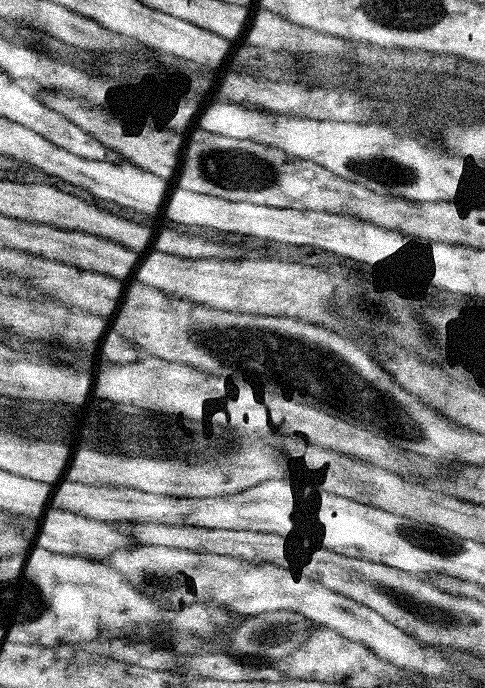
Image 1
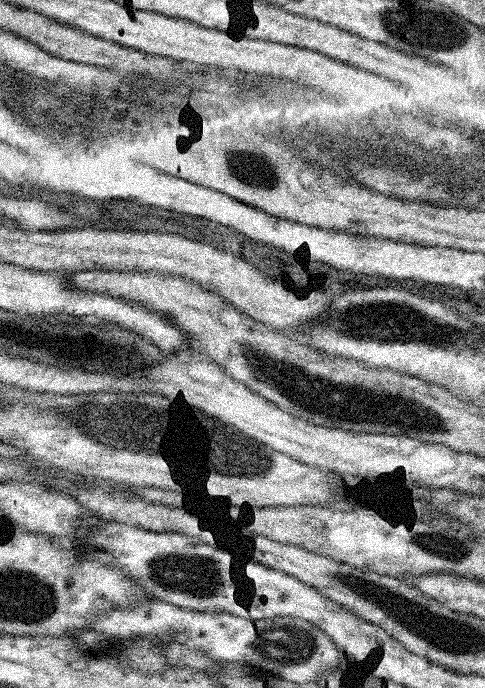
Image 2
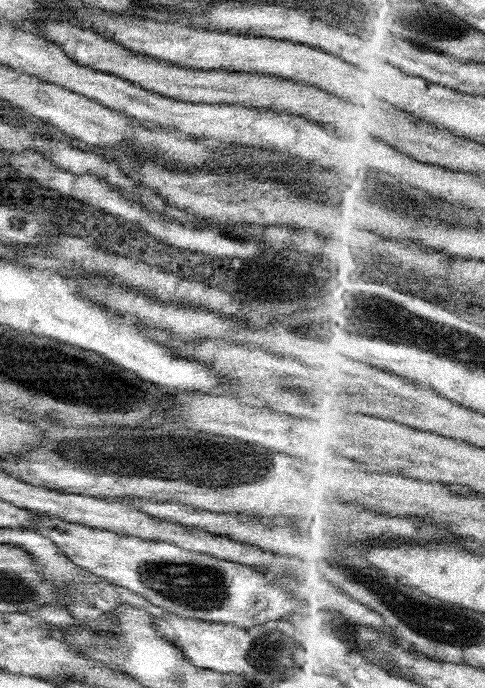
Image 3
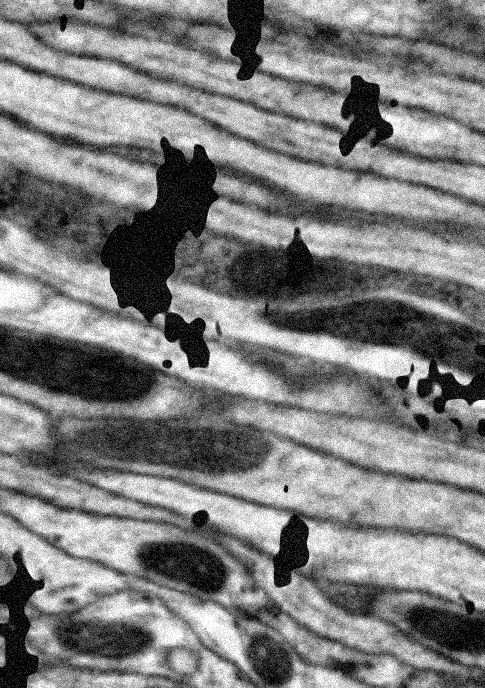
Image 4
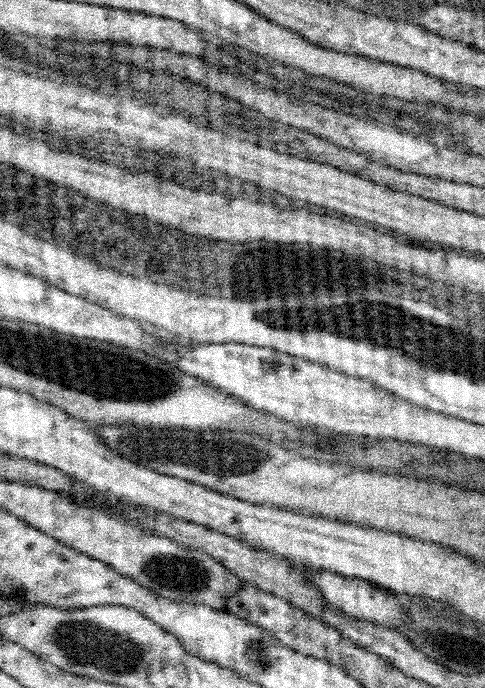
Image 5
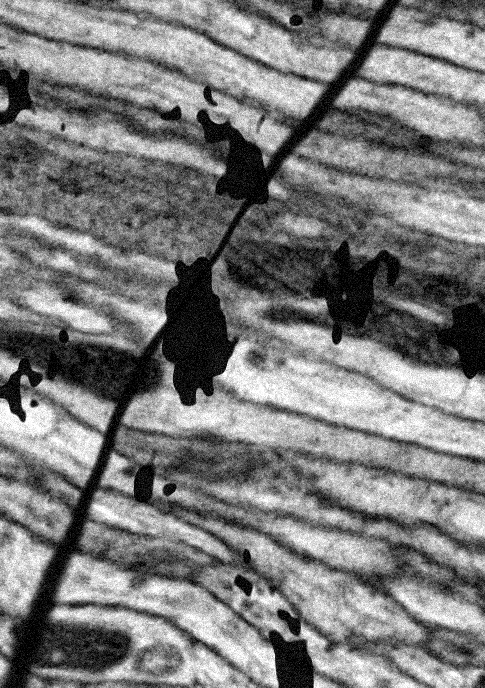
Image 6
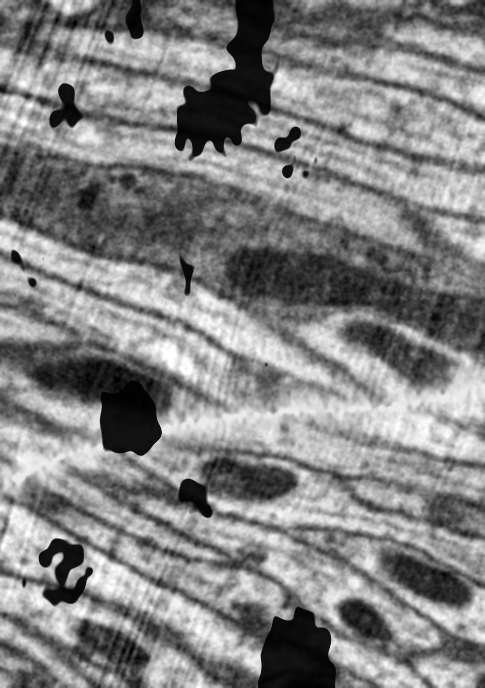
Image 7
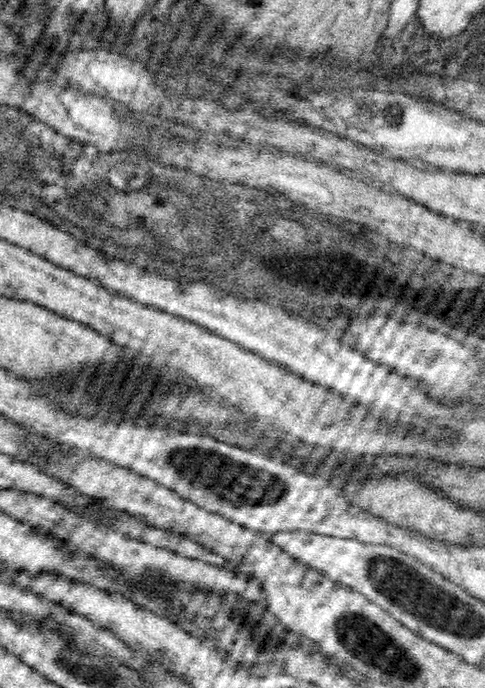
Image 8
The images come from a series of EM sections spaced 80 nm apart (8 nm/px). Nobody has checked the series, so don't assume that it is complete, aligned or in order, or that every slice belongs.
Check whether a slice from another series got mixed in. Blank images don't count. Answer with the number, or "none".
none

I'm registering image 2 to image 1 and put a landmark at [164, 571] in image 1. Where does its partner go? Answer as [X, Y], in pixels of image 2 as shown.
[184, 564]

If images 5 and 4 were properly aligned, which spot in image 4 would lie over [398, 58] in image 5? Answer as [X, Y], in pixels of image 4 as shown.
[416, 36]

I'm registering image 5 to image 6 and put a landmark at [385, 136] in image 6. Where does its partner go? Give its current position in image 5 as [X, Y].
[400, 152]

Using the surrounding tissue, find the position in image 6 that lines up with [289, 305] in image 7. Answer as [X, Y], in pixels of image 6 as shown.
[288, 296]

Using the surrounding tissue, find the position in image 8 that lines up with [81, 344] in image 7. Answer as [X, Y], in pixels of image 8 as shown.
[97, 339]

